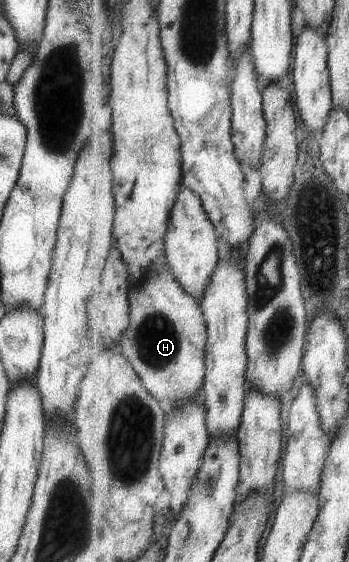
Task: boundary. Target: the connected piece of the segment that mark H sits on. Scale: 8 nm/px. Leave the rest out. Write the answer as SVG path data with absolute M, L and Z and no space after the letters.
M169 264L152 281L133 286L129 294L131 321L120 351L141 376L149 393L161 403L190 401L205 384L209 332L200 302L176 280Z

